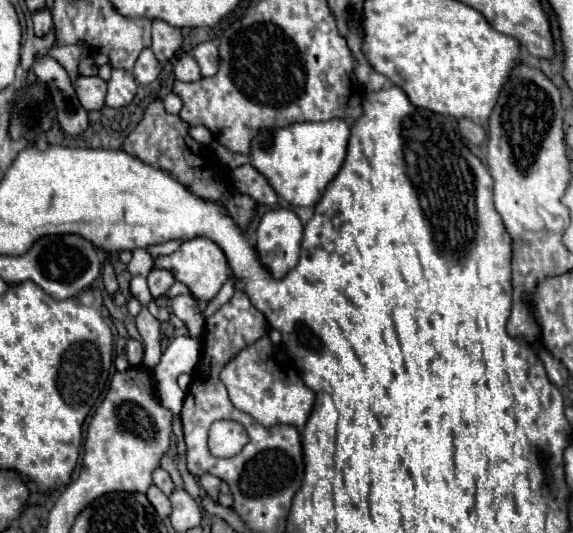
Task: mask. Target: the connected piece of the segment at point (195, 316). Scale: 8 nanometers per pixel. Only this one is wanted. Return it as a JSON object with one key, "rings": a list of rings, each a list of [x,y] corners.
{"rings":[[[176,295],[176,297],[160,297],[154,300],[158,306],[170,307],[178,319],[182,319],[190,331],[192,337],[200,337],[204,329],[204,317],[202,311],[196,305],[196,299],[192,295]]]}

